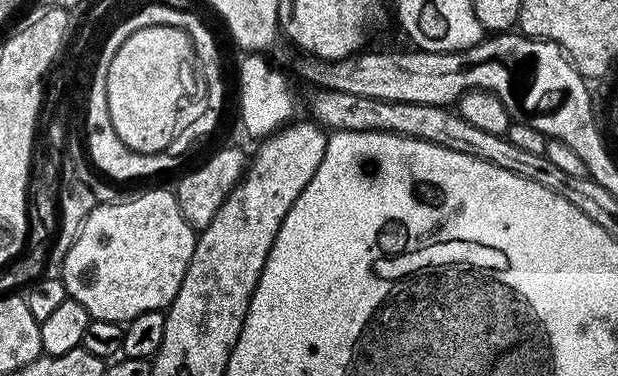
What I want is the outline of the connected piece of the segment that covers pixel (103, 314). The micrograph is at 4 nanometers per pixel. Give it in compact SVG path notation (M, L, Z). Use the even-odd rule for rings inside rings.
M153 188L142 196L121 200L118 204L90 207L82 219L81 231L73 237L61 260L59 279L65 284L68 299L79 302L94 320L121 324L147 310L165 310L172 304L183 274L191 262L197 244L195 229L179 214L179 202L172 191Z

